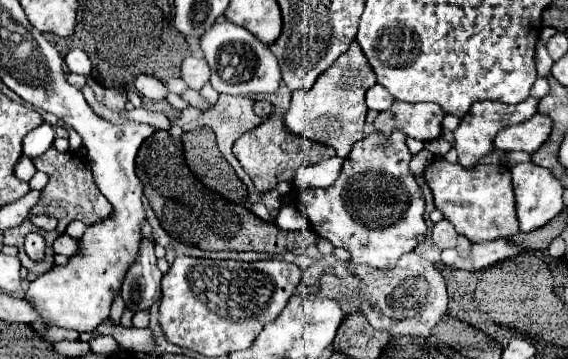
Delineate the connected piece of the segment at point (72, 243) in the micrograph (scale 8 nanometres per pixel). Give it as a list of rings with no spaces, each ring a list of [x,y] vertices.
[[[63,233],[61,237],[57,237],[57,241],[53,243],[53,251],[55,251],[55,253],[61,253],[61,255],[67,255],[67,257],[77,255],[79,249],[81,249],[79,241],[73,239],[73,237],[69,237],[67,233]]]

